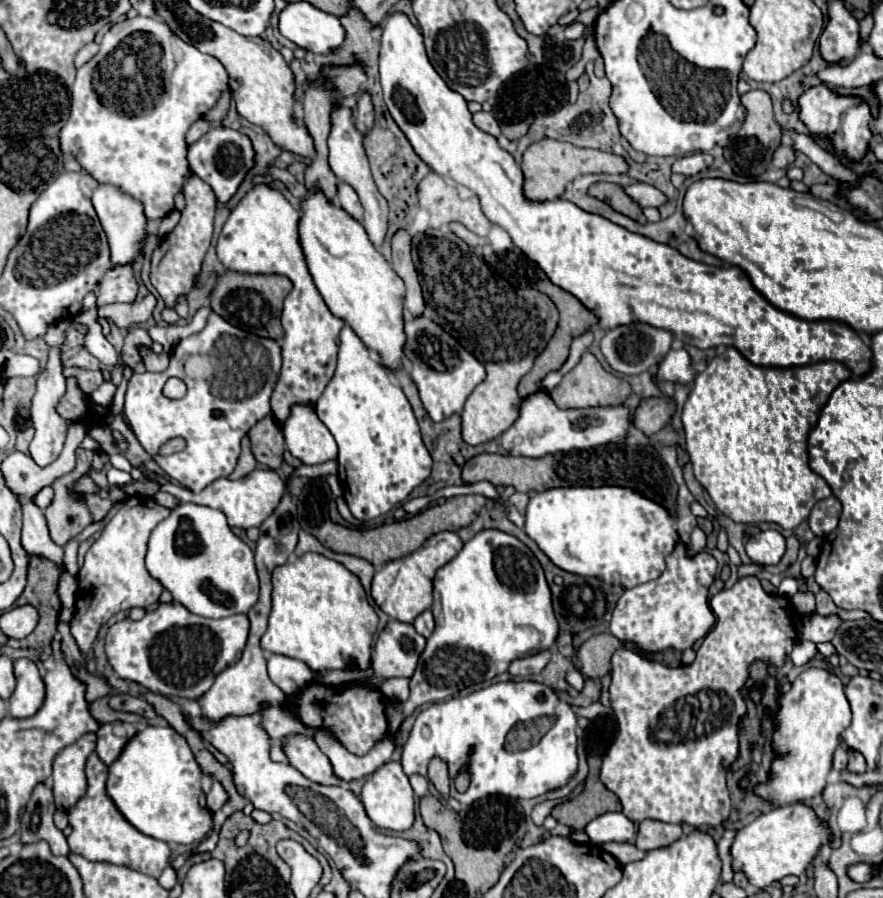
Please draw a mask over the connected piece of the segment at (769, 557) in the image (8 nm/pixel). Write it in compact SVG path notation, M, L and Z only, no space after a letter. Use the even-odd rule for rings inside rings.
M766 530L752 536L746 544L748 556L758 564L778 564L784 556L786 540L778 530Z

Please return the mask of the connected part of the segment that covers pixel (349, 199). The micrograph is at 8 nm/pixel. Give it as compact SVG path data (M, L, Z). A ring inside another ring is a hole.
M338 182L338 194L336 194L336 204L340 208L344 208L350 216L354 216L356 220L362 220L362 204L360 198L356 194L356 190L346 184L346 182Z

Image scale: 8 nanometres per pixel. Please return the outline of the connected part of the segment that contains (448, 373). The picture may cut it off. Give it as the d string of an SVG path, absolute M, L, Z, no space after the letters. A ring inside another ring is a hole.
M408 314L404 316L404 332L406 332L406 342L404 342L404 360L410 362L410 378L414 380L420 400L428 412L428 416L434 422L440 422L452 414L460 414L466 398L474 390L476 384L480 384L486 376L484 366L470 354L466 352L456 338L452 338L442 326L438 326L434 320L428 316L414 316L408 320Z

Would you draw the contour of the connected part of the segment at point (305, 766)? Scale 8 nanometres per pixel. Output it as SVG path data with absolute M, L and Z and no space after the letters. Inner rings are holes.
M292 734L280 740L288 764L318 784L342 784L334 774L328 756L318 748L312 736Z

